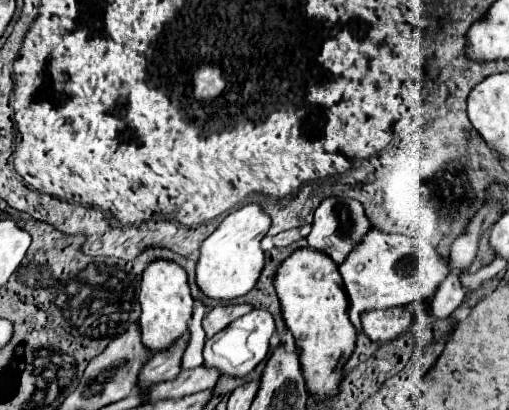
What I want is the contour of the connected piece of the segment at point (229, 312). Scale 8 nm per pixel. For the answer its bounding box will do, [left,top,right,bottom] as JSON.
[203,304,253,338]

